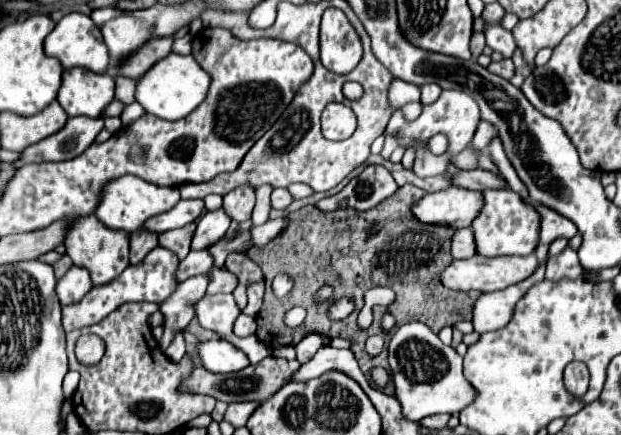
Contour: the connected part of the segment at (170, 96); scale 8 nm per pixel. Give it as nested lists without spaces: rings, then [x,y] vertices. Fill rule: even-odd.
[[[170,54],[156,62],[140,80],[136,86],[136,100],[144,106],[148,114],[154,114],[164,120],[180,120],[188,116],[192,110],[196,110],[202,100],[208,94],[212,76],[200,68],[200,64],[192,56],[182,54]]]

